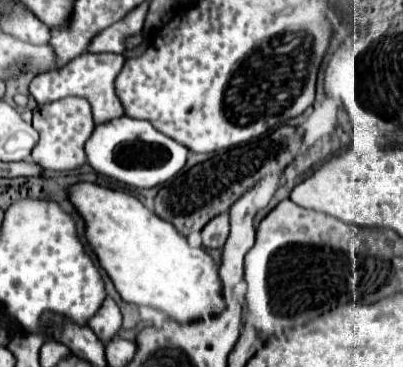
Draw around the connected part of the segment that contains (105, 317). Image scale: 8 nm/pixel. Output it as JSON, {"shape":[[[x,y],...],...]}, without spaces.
{"shape":[[[106,296],[104,304],[100,306],[100,312],[96,312],[96,316],[92,316],[92,320],[88,320],[88,322],[90,322],[90,328],[94,330],[94,334],[98,336],[98,340],[102,340],[104,344],[110,342],[122,326],[122,316],[120,316],[118,304],[110,296]]]}

